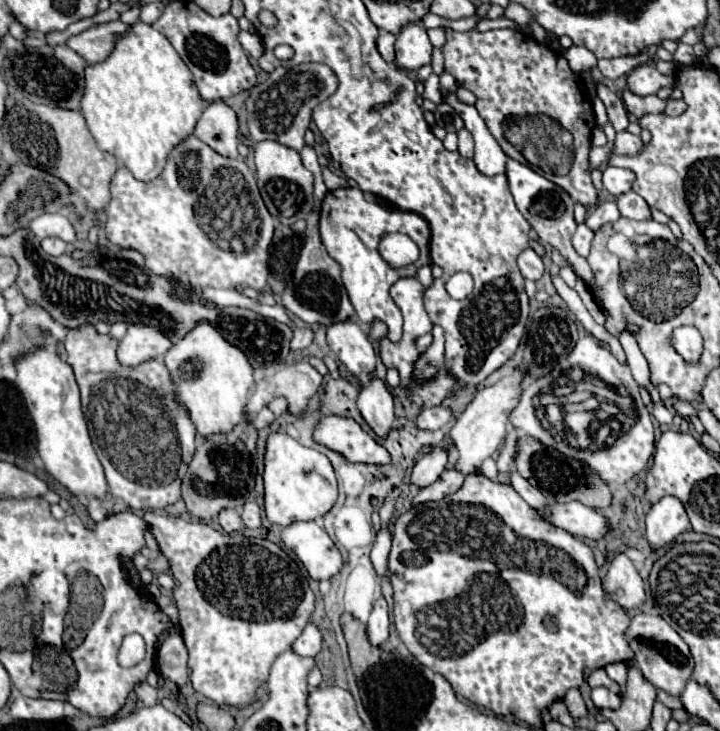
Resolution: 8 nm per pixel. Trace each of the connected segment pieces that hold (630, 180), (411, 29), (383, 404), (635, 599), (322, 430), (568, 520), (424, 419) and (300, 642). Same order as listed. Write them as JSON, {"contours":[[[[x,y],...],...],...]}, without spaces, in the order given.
{"contours":[[[[609,165],[603,171],[603,187],[615,197],[629,193],[633,189],[633,183],[635,183],[635,173],[629,169]]],[[[407,23],[395,43],[395,63],[405,69],[419,69],[421,65],[431,63],[431,51],[433,45],[427,37],[427,31],[419,23]]],[[[373,377],[361,387],[357,407],[363,419],[371,425],[371,429],[379,437],[385,437],[393,429],[393,421],[395,421],[393,395],[383,379]]],[[[619,553],[605,575],[603,581],[605,595],[619,603],[623,609],[637,609],[645,603],[645,585],[641,575],[637,573],[631,559]]],[[[339,415],[321,417],[321,421],[313,431],[313,441],[337,451],[351,463],[369,463],[369,465],[391,463],[389,451],[375,437],[365,433],[353,417],[339,417]]],[[[557,503],[551,513],[539,511],[539,515],[571,535],[591,541],[599,541],[611,531],[611,521],[597,509],[583,503]]],[[[425,407],[421,409],[421,413],[415,417],[415,427],[417,429],[443,429],[445,425],[449,425],[453,411],[447,407]]],[[[309,623],[293,643],[293,649],[303,657],[315,657],[321,651],[321,641],[323,641],[321,629],[315,623]]]]}

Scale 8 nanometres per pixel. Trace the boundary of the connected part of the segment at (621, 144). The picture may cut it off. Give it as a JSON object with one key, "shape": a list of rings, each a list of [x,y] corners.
{"shape":[[[623,131],[623,133],[617,133],[617,139],[615,139],[615,149],[613,153],[615,155],[627,155],[627,157],[635,157],[643,151],[645,143],[641,141],[639,135],[631,135],[629,131]]]}

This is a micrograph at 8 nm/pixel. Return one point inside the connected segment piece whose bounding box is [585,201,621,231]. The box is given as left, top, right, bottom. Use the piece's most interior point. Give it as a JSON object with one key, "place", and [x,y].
{"place":[606,212]}

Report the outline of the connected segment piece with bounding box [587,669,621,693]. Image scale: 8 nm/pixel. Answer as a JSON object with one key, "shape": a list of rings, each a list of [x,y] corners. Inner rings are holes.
{"shape":[[[595,669],[595,671],[587,677],[587,683],[589,683],[591,687],[607,687],[609,691],[615,691],[615,693],[619,693],[619,691],[621,691],[621,689],[619,689],[619,685],[617,685],[613,679],[609,679],[609,677],[607,677],[605,669]]]}

